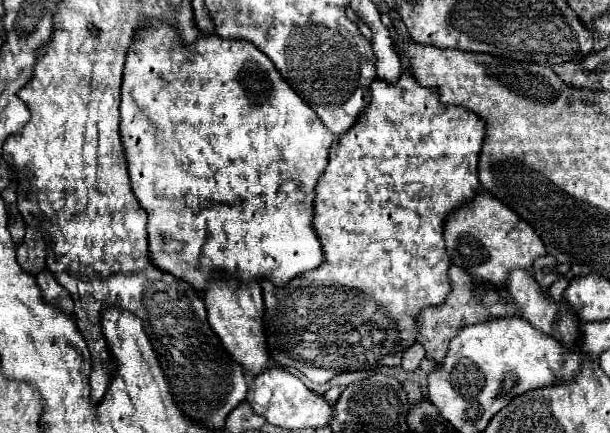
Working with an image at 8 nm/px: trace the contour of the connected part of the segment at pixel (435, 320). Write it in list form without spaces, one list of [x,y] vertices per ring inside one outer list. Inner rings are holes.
[[[455,264],[449,268],[449,280],[451,280],[451,294],[449,294],[447,302],[443,306],[429,306],[417,316],[417,334],[419,334],[417,342],[425,348],[427,358],[431,358],[435,362],[443,360],[443,356],[447,354],[447,344],[459,332],[459,328],[469,326],[469,324],[477,324],[477,322],[485,322],[489,318],[513,316],[517,312],[515,304],[503,302],[497,296],[497,292],[491,292],[491,290],[485,292],[483,302],[479,302],[477,296],[473,294],[473,288],[471,288],[471,276]]]

